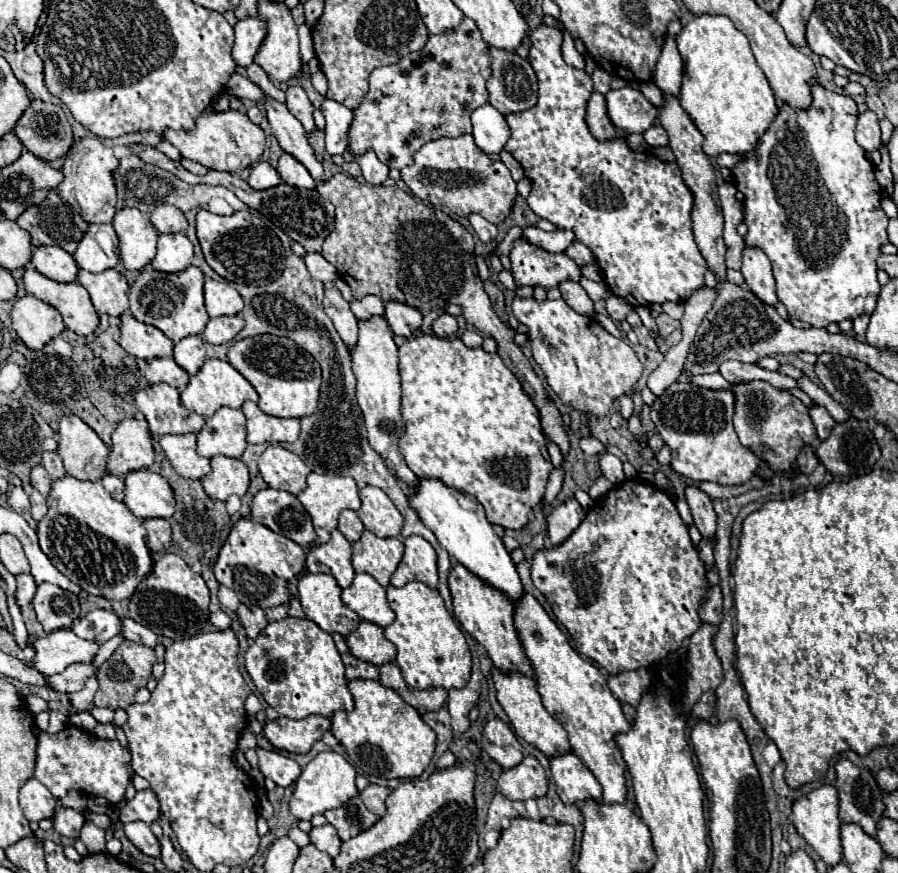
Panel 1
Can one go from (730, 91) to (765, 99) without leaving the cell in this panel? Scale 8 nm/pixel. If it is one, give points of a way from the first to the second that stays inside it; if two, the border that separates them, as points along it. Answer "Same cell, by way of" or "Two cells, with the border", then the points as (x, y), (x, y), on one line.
Same cell, by way of (757, 96)

